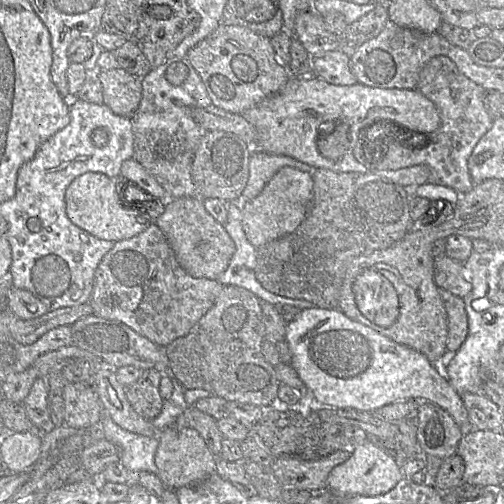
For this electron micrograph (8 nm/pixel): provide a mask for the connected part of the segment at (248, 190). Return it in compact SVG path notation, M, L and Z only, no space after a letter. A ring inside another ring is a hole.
M253 151L249 160L249 177L242 192L240 203L258 196L275 173L283 167L293 167L311 173L316 170L292 157Z

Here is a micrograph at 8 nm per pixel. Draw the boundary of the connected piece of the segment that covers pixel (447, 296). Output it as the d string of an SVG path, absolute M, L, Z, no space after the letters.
M438 288L447 313L448 340L446 348L457 352L468 335L468 320L463 298L453 295L449 291Z

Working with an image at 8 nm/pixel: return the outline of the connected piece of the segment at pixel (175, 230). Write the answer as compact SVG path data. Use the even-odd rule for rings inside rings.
M199 196L169 199L165 211L155 225L170 244L179 265L194 278L217 280L222 275L235 252L235 244L224 225L218 223L205 209Z

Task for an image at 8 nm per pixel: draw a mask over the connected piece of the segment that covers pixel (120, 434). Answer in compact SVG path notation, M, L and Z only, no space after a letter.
M103 413L101 422L104 438L120 451L120 462L130 473L130 484L138 483L137 475L141 471L158 475L155 464L155 454L159 445L157 439L121 428L106 413Z

